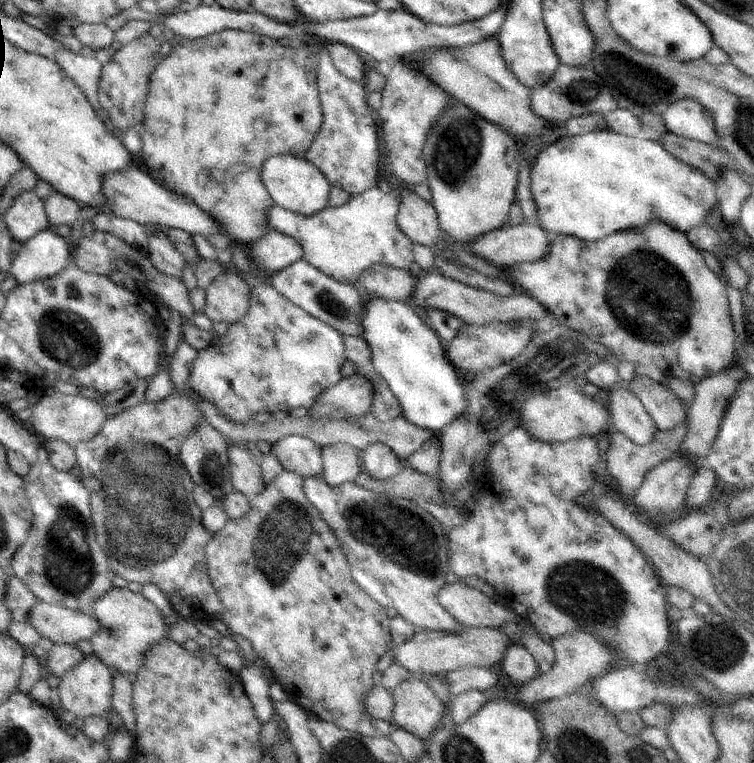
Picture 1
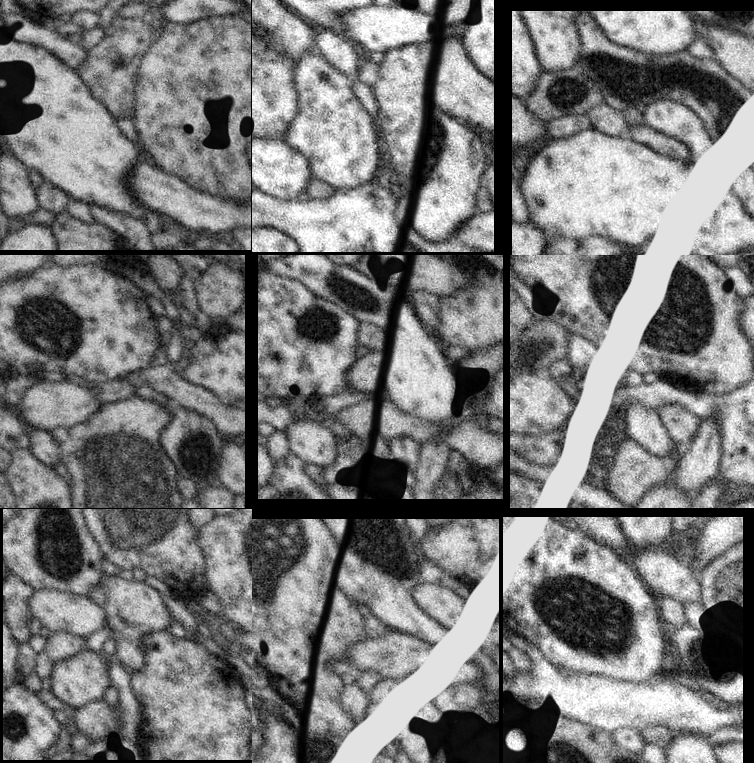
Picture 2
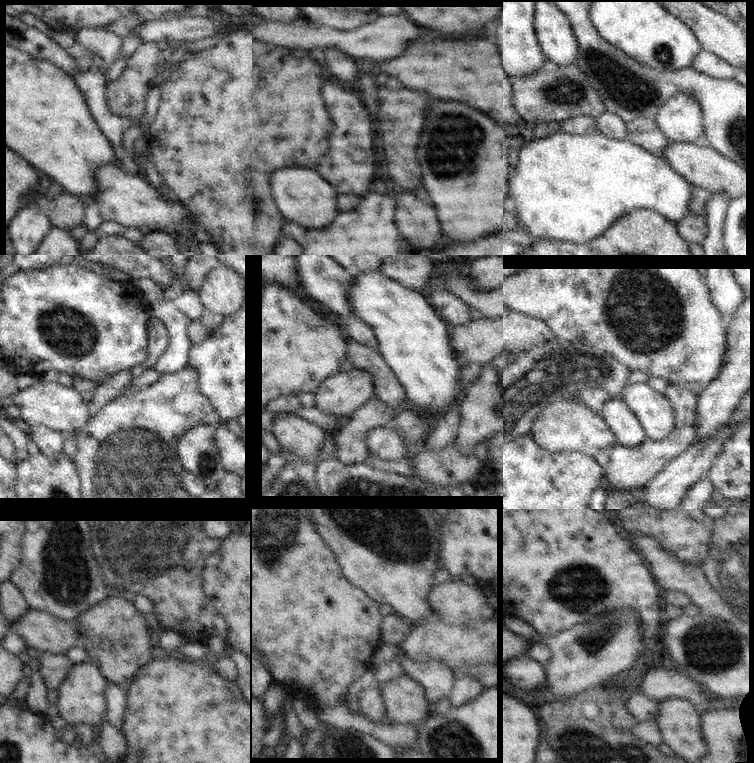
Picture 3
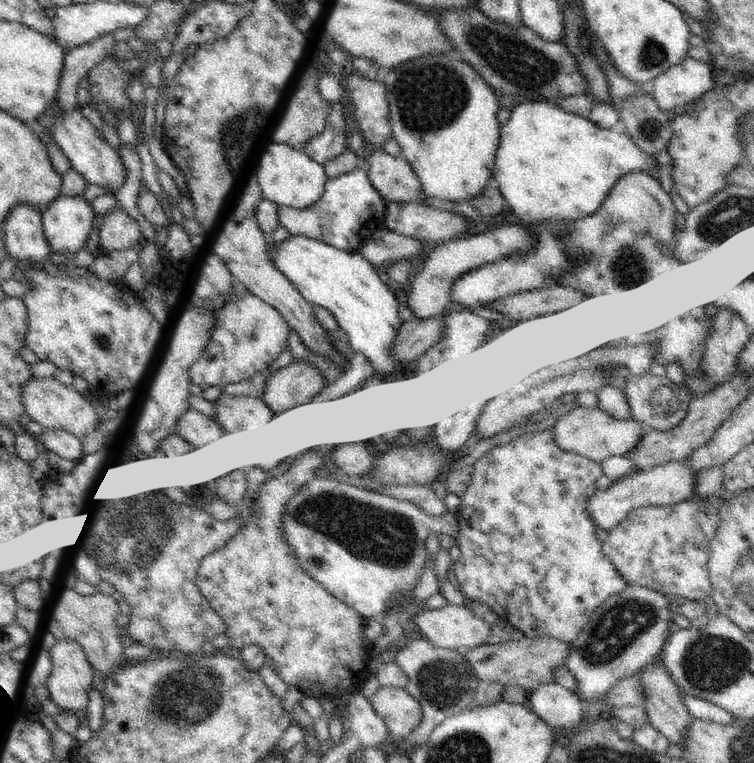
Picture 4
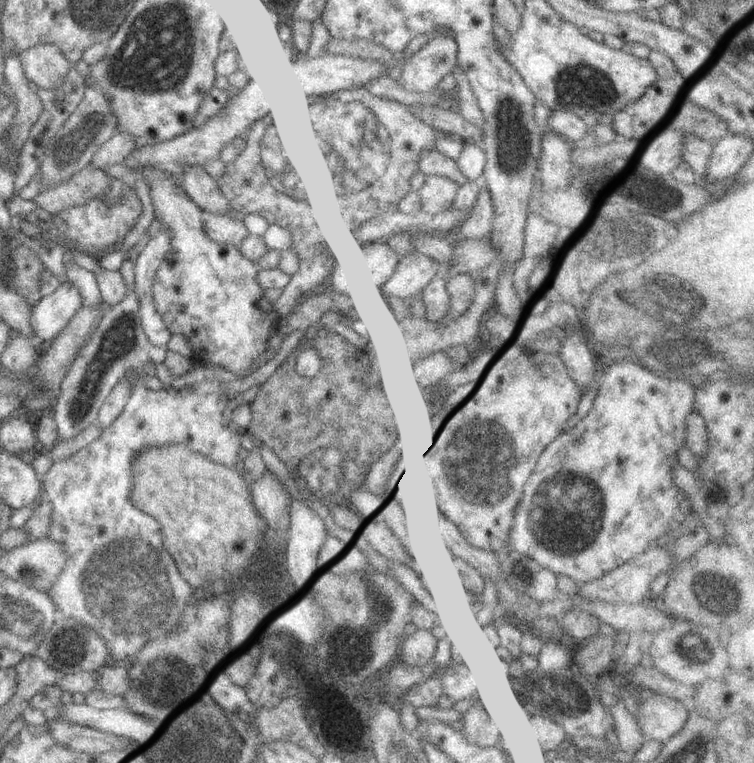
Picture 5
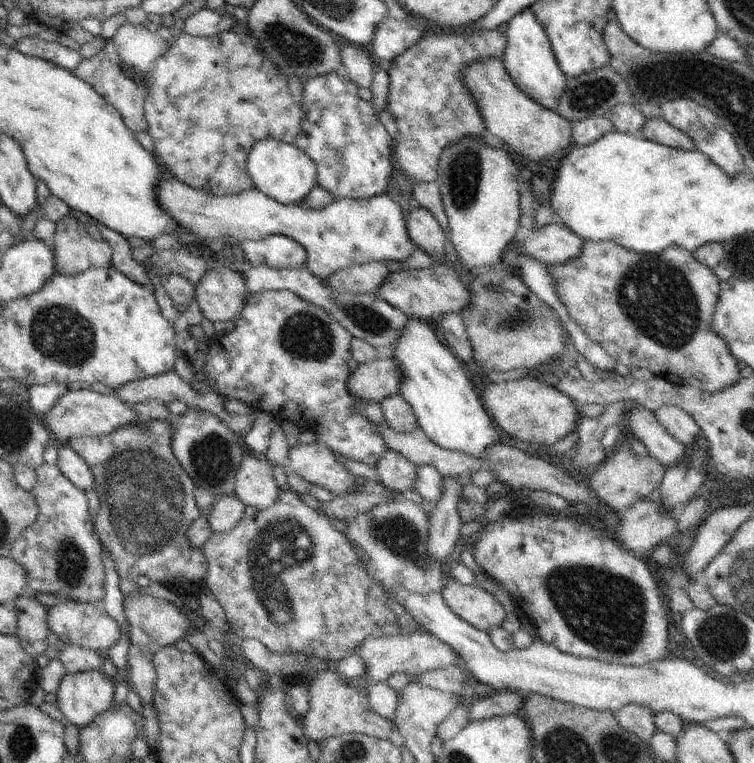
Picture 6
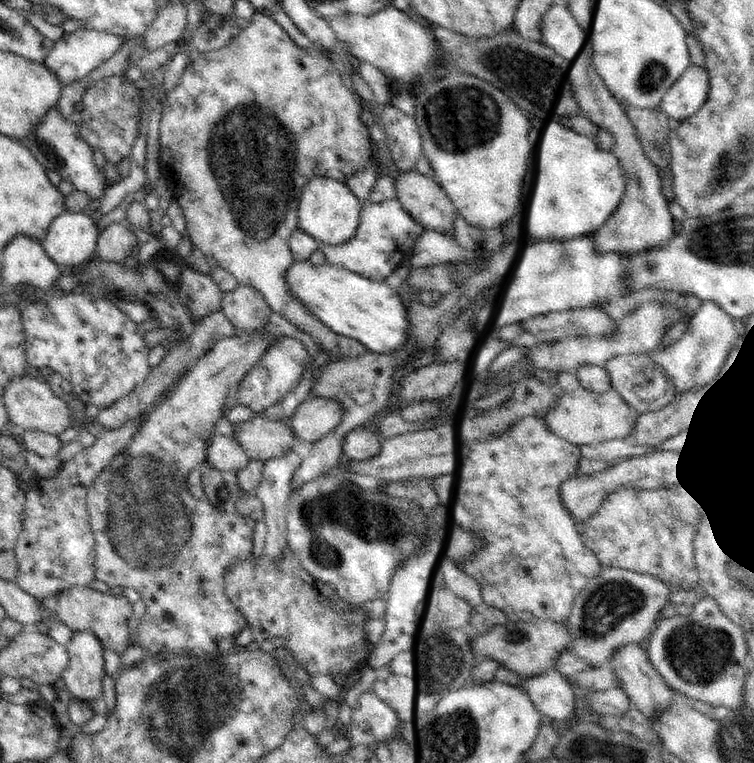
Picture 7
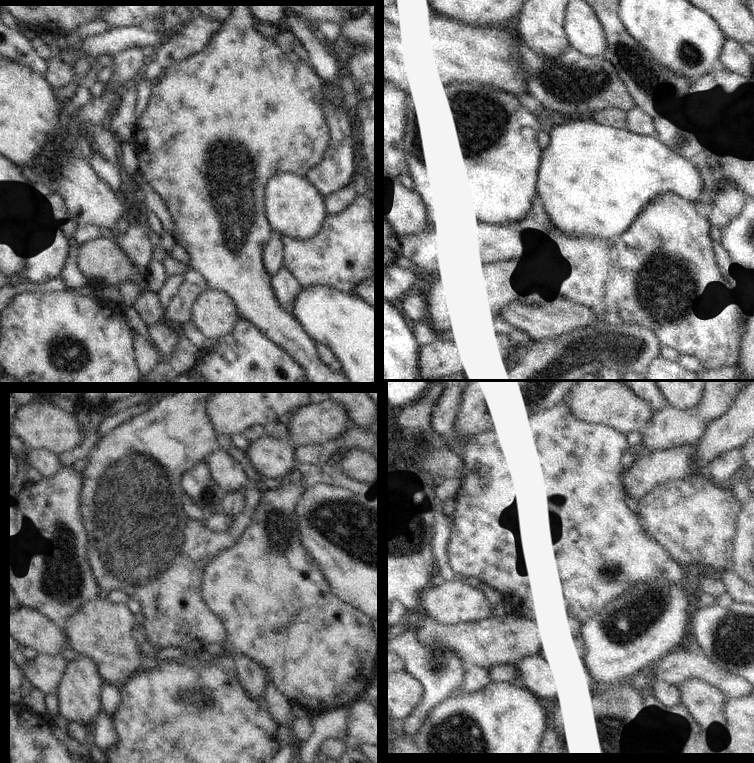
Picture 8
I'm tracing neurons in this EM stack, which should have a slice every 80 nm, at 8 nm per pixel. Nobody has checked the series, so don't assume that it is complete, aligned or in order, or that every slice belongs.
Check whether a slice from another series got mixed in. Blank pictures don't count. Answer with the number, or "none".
5

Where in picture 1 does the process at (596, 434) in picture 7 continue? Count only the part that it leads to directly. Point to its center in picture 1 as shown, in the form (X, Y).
(562, 414)

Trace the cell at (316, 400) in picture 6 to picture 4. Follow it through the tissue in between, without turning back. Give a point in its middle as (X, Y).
(250, 334)

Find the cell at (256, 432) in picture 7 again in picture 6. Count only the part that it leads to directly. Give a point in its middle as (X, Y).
(315, 462)

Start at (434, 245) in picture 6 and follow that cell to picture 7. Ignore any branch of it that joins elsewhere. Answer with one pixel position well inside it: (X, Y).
(425, 202)

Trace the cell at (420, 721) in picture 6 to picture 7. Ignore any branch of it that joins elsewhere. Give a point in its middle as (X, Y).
(404, 693)

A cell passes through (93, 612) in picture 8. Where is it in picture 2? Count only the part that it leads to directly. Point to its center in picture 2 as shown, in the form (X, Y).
(133, 609)

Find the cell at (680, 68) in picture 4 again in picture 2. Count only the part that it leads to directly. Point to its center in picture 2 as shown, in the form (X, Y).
(669, 117)

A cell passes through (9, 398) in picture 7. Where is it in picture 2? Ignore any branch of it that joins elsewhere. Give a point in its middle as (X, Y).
(48, 405)

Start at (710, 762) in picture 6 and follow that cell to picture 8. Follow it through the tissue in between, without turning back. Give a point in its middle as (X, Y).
(706, 703)

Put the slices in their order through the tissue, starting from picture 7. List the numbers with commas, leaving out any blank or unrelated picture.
7, 4, 8, 3, 1, 2, 6

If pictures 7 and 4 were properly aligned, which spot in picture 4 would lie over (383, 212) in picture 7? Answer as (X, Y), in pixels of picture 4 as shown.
(349, 184)

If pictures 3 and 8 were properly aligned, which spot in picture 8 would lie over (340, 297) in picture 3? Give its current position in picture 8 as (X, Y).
(307, 320)

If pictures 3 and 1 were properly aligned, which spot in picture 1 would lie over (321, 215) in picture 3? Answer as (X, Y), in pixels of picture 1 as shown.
(321, 209)

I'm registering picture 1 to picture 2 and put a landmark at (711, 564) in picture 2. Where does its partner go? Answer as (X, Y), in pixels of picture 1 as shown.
(719, 550)

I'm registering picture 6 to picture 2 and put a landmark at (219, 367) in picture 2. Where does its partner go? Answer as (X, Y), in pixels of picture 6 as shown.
(226, 373)

